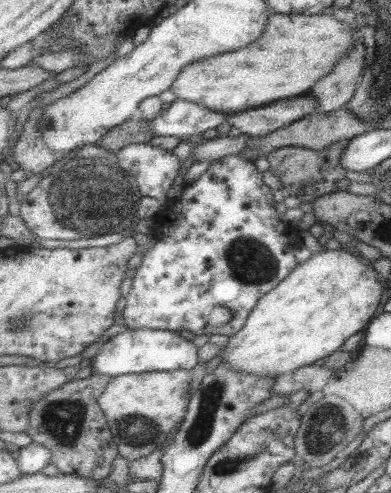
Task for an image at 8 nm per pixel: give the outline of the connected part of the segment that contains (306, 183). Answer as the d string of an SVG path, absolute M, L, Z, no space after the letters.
M346 141L331 143L321 150L298 146L284 146L269 151L264 157L269 163L269 170L278 176L281 190L285 195L296 196L301 203L312 203L315 198L347 189L349 181L345 179L345 168L339 163Z

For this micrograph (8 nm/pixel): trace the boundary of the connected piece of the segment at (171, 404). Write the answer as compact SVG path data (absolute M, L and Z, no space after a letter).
M183 369L149 371L111 377L101 392L98 404L100 409L104 411L108 428L115 436L116 446L123 458L130 462L151 453L157 448L162 449L164 447L165 439L168 439L170 430L173 430L177 423L181 424L181 420L183 420L190 399L190 382L191 372Z

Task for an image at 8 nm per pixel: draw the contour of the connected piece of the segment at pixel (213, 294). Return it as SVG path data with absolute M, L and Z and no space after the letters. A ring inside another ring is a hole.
M239 154L227 155L219 160L211 161L209 167L190 185L187 186L178 199L165 202L161 211L155 215L155 220L169 220L165 222L165 230L163 226L157 228L157 240L152 240L151 249L143 252L141 255L141 264L132 272L128 289L125 292L126 305L122 309L122 318L128 329L132 330L169 330L178 333L181 330L186 330L193 335L226 335L231 337L235 335L243 327L249 311L253 309L255 303L274 286L277 286L281 280L284 280L291 270L296 266L293 250L297 250L302 246L300 238L300 228L292 227L281 221L279 212L273 207L272 193L273 191L261 181L261 173L251 160L244 159ZM213 306L225 306L231 311L231 318L222 324L222 326L213 327L212 324L207 324L205 319L209 315L209 311Z

